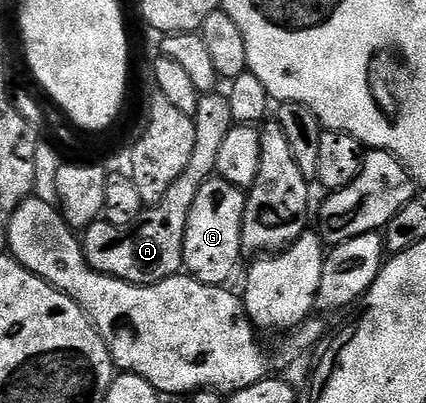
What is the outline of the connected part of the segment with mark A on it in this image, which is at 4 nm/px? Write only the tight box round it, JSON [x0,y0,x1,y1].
[82,91,235,284]

